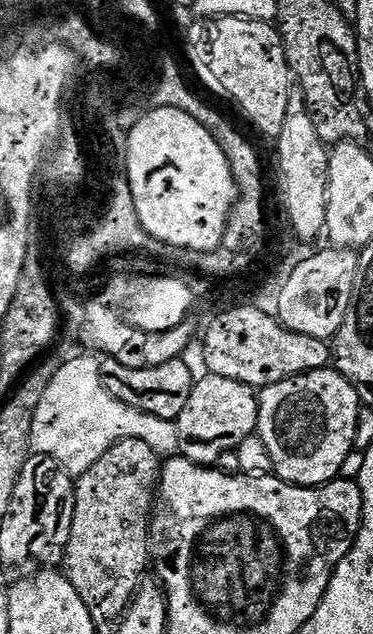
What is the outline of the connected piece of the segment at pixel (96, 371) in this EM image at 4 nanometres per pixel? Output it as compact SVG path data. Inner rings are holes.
M74 354L65 362L59 363L57 370L54 371L53 378L48 382L48 386L40 398L40 406L36 406L36 414L30 431L31 449L39 457L49 458L56 461L57 464L61 464L75 478L88 471L96 462L100 462L100 458L104 458L104 454L108 454L108 450L121 440L148 442L148 446L152 446L152 450L156 450L158 455L163 458L175 455L179 451L180 443L177 423L154 417L150 413L142 412L140 409L126 404L120 398L114 397L105 388L99 357L94 354L88 355L92 356Z

